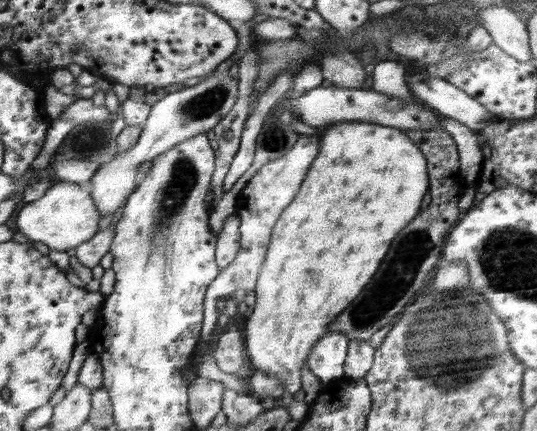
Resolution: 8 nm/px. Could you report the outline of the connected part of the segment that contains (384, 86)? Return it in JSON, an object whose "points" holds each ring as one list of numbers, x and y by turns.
{"points":[[395,61,377,62,373,69,373,90,385,93,389,96,417,102,405,82,405,67]]}

